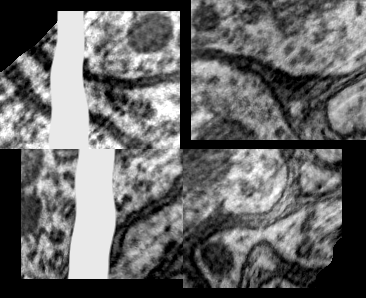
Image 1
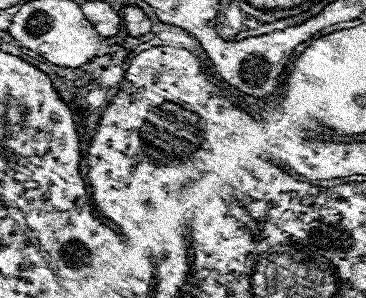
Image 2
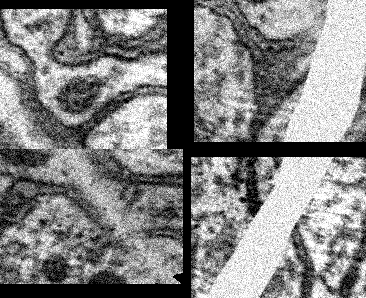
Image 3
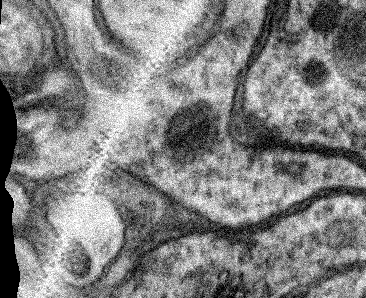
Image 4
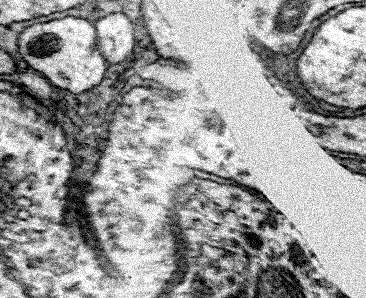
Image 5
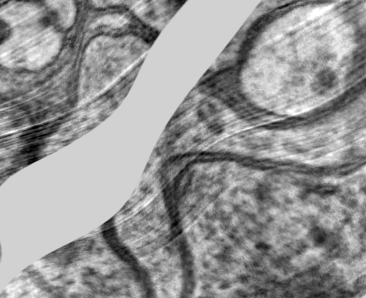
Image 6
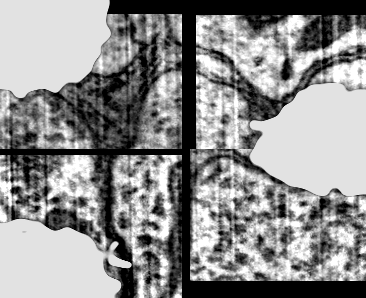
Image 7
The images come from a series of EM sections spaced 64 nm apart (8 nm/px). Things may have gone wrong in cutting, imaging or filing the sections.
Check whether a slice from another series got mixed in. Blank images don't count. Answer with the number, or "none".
none

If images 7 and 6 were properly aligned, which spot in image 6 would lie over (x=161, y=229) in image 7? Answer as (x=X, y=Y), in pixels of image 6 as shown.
(x=161, y=230)

